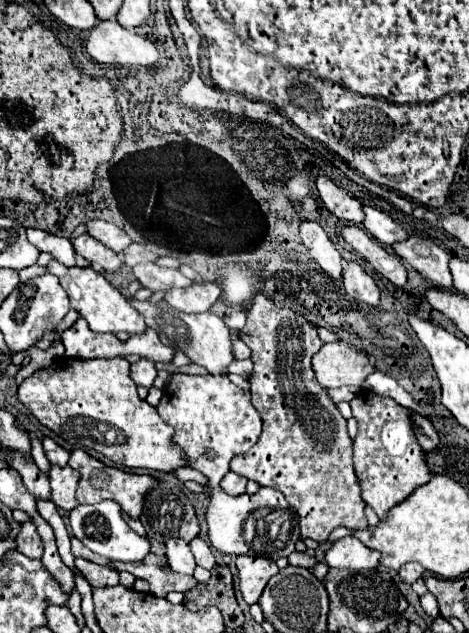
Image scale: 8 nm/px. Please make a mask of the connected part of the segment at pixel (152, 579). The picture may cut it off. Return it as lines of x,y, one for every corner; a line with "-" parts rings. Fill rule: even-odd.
148,553
148,557
144,557
144,561
138,563
120,563
120,561
112,561
116,571
130,571
132,575
146,579
150,583
150,591
156,597
164,597
170,591
180,591
186,593
190,589
194,589
198,585
198,581
190,575
178,575
174,573
168,563
166,563
166,555
156,555
156,553

